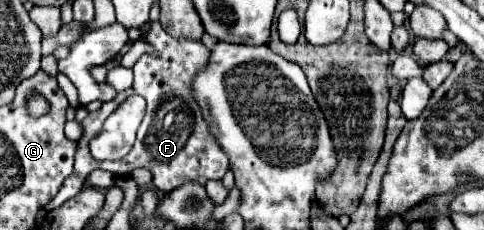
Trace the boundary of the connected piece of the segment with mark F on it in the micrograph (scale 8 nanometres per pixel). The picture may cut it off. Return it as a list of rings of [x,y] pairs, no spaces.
[[[157,20],[149,22],[149,30],[143,38],[151,48],[155,48],[155,52],[159,56],[143,54],[133,66],[135,80],[127,94],[141,94],[147,100],[145,118],[137,132],[137,142],[133,146],[133,150],[121,160],[105,160],[105,162],[99,162],[89,154],[89,140],[93,138],[93,134],[99,134],[99,130],[103,128],[103,120],[121,104],[121,100],[125,100],[125,96],[119,92],[111,102],[105,102],[99,110],[89,114],[91,118],[85,120],[85,124],[89,124],[89,126],[85,128],[85,136],[77,144],[75,172],[61,186],[59,194],[45,206],[47,210],[59,208],[65,200],[73,198],[81,190],[83,180],[95,168],[113,172],[115,176],[131,174],[135,168],[141,168],[141,166],[149,168],[153,174],[153,182],[155,182],[157,190],[161,190],[161,192],[169,192],[189,180],[205,184],[211,178],[215,178],[215,180],[223,178],[223,174],[229,166],[229,160],[223,154],[221,146],[215,142],[215,138],[211,138],[211,130],[199,110],[199,104],[195,102],[195,96],[191,94],[191,82],[193,82],[195,74],[199,70],[203,70],[203,66],[207,66],[207,62],[209,62],[209,50],[203,46],[203,42],[171,38],[159,26]]]

